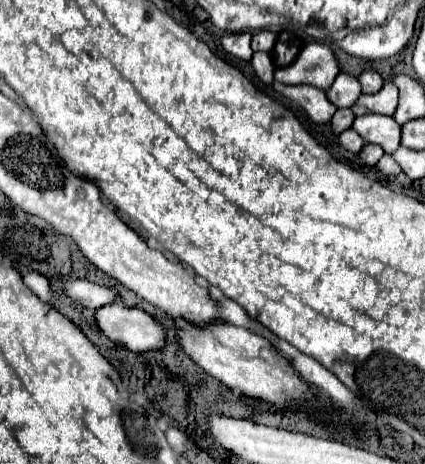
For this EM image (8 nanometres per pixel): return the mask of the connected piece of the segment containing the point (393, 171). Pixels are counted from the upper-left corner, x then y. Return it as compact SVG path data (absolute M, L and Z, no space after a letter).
M384 155L380 161L378 161L378 165L376 165L378 169L380 169L380 173L384 173L386 177L394 177L394 175L398 175L398 173L402 173L402 167L394 161L394 157L392 155Z

